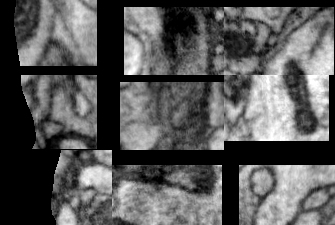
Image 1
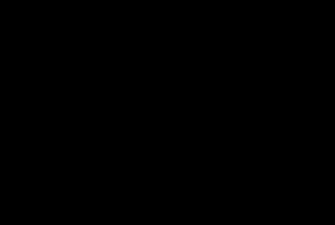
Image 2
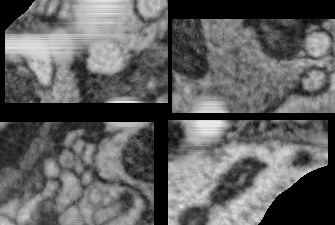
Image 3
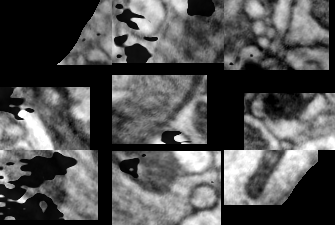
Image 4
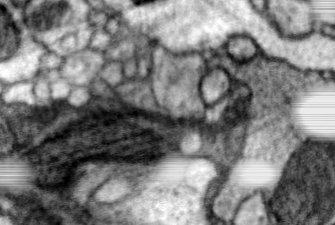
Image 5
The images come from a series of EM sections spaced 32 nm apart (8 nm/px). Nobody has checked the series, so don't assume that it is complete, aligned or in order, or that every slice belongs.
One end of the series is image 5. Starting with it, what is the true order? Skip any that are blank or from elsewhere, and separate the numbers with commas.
5, 3, 1, 4

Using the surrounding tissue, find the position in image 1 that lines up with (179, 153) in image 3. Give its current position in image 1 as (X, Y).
(244, 86)

